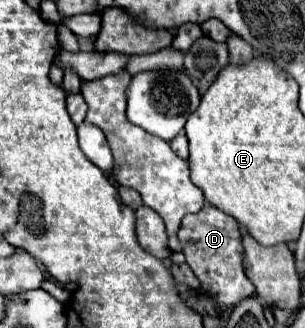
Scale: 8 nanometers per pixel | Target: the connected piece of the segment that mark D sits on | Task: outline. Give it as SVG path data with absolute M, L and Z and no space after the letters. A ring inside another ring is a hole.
M206 203L198 213L186 215L182 219L178 239L186 255L186 263L202 283L202 291L214 295L222 309L234 307L244 297L256 293L254 285L244 273L242 267L242 243L240 243L240 225L234 217L222 213L220 209Z

